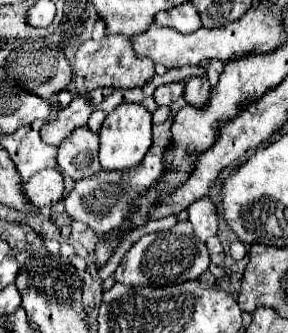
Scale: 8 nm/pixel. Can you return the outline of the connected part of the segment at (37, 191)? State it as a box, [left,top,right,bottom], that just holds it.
[23,168,63,208]

